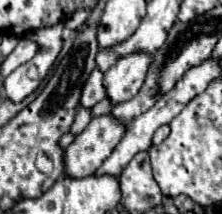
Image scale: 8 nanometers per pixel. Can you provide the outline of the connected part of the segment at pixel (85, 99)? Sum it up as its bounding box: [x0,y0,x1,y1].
[80,69,106,109]

